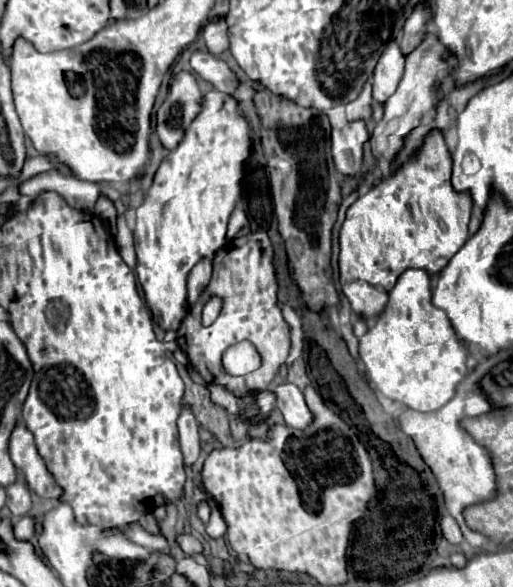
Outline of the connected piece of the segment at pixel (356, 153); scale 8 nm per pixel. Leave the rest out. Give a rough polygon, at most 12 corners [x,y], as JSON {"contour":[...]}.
{"contour":[[364,121],[332,131],[332,157],[344,177],[362,167]]}

